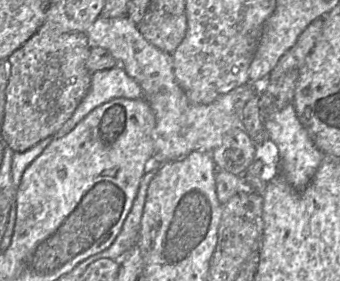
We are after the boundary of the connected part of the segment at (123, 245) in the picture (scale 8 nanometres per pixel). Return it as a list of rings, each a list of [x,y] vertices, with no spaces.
[[[155,171],[145,172],[140,182],[138,193],[130,212],[124,221],[121,232],[109,248],[98,253],[98,255],[104,257],[102,257],[102,259],[120,260],[129,249],[137,244],[147,189],[154,175]]]

